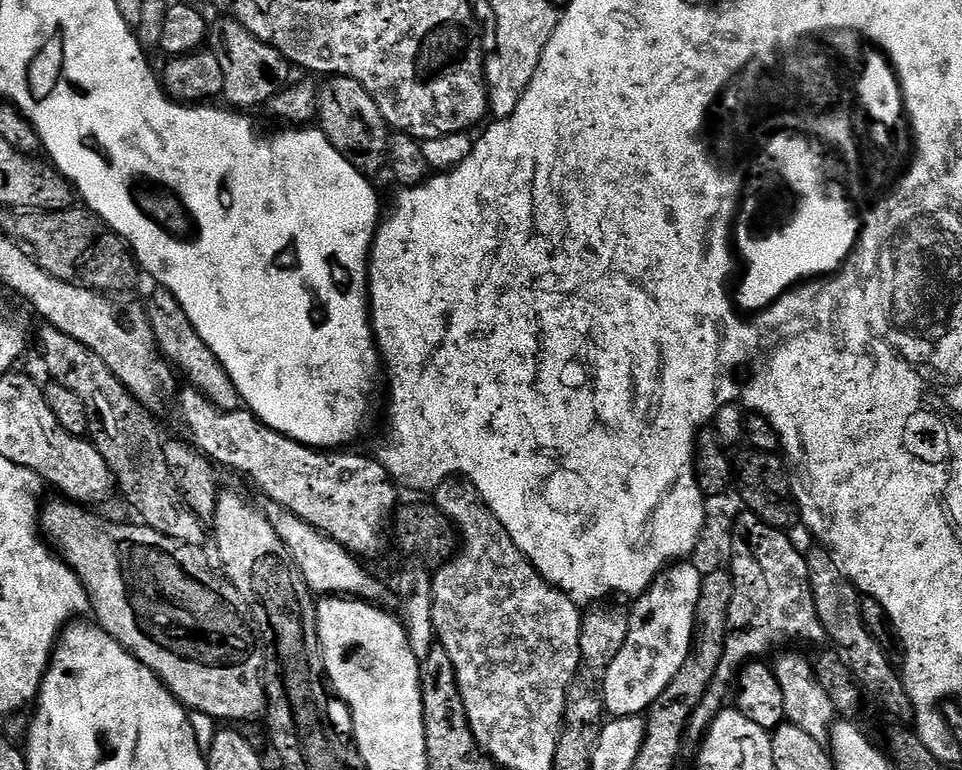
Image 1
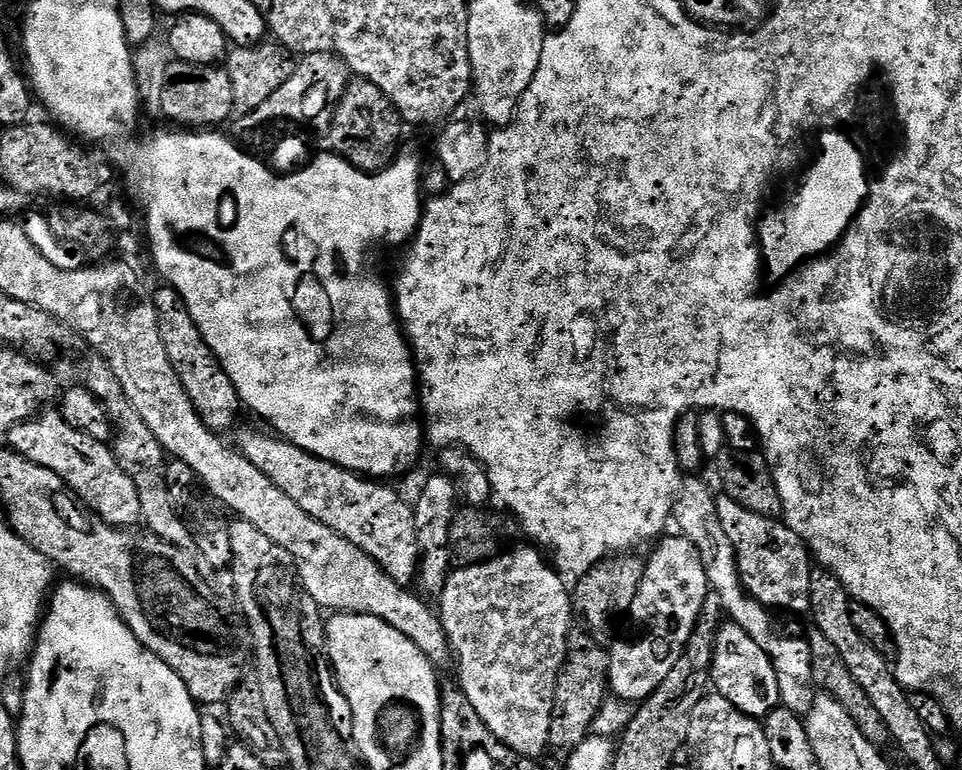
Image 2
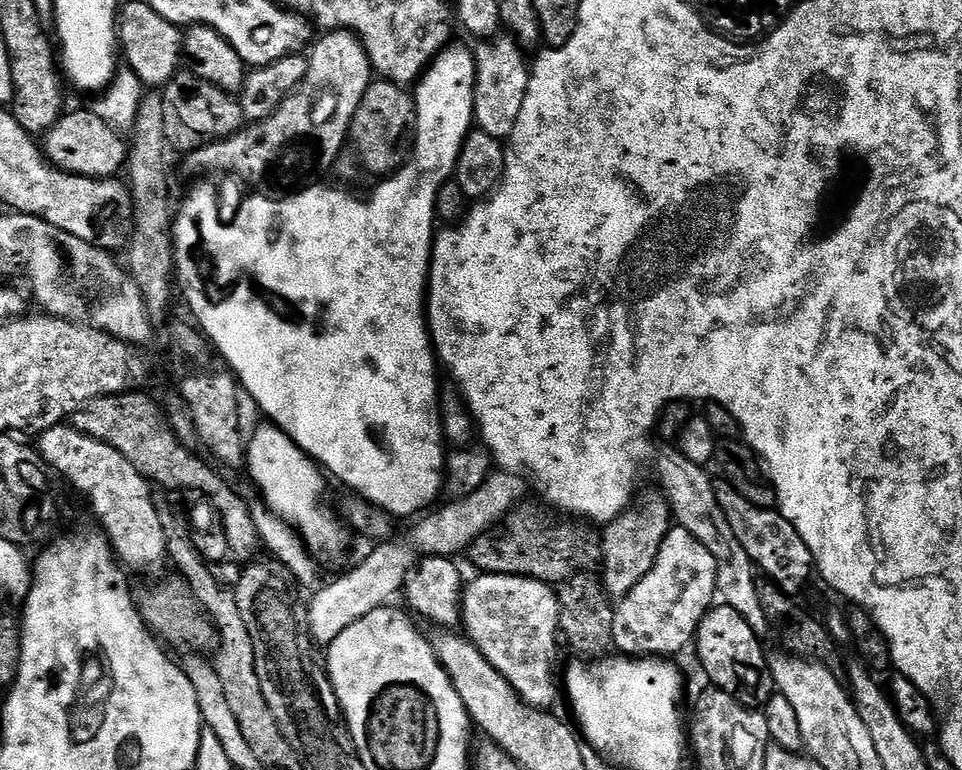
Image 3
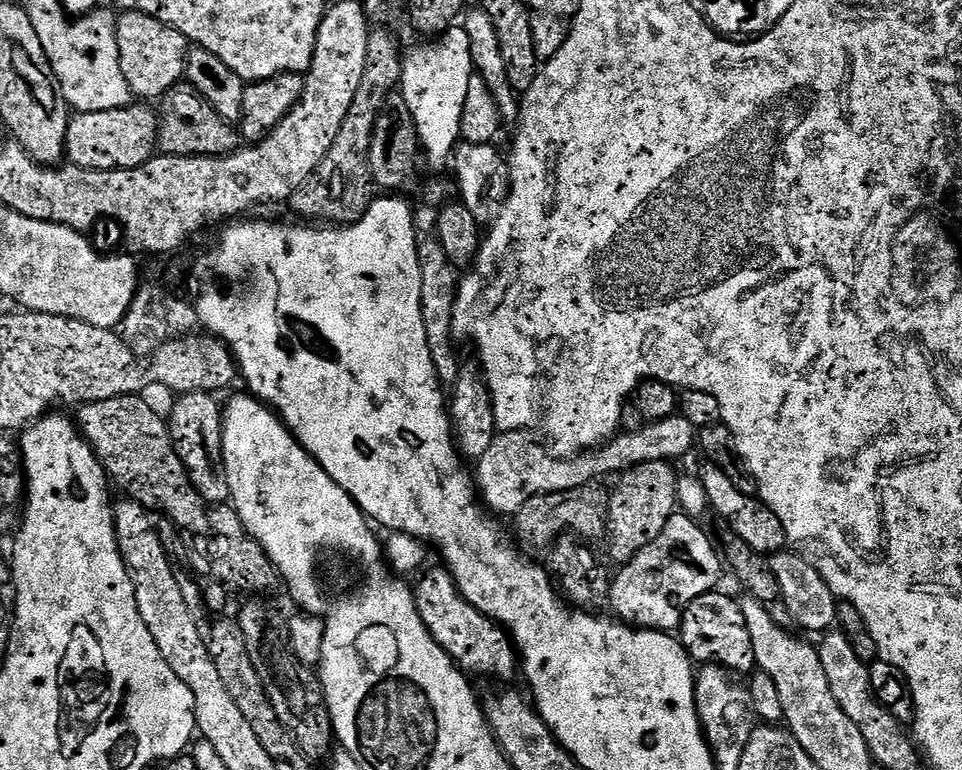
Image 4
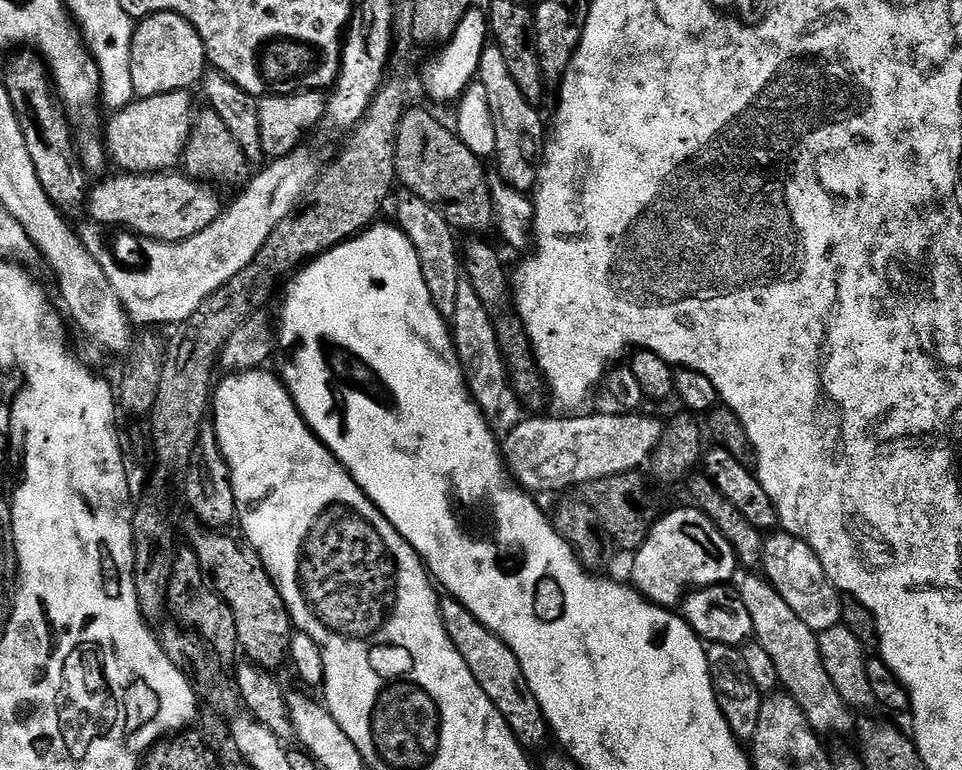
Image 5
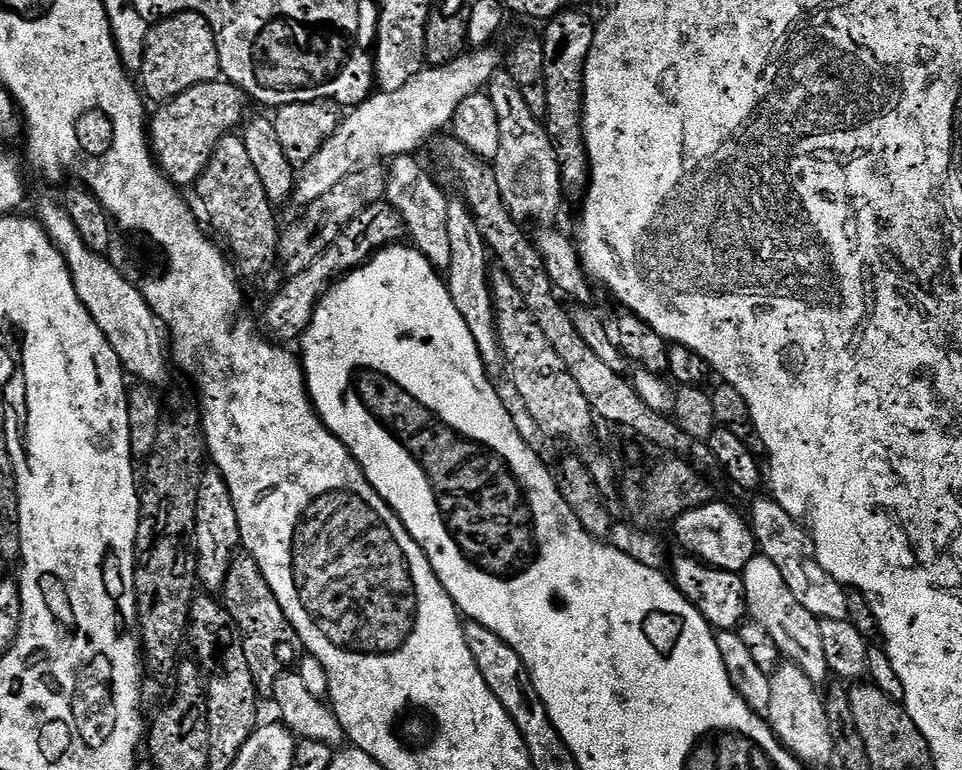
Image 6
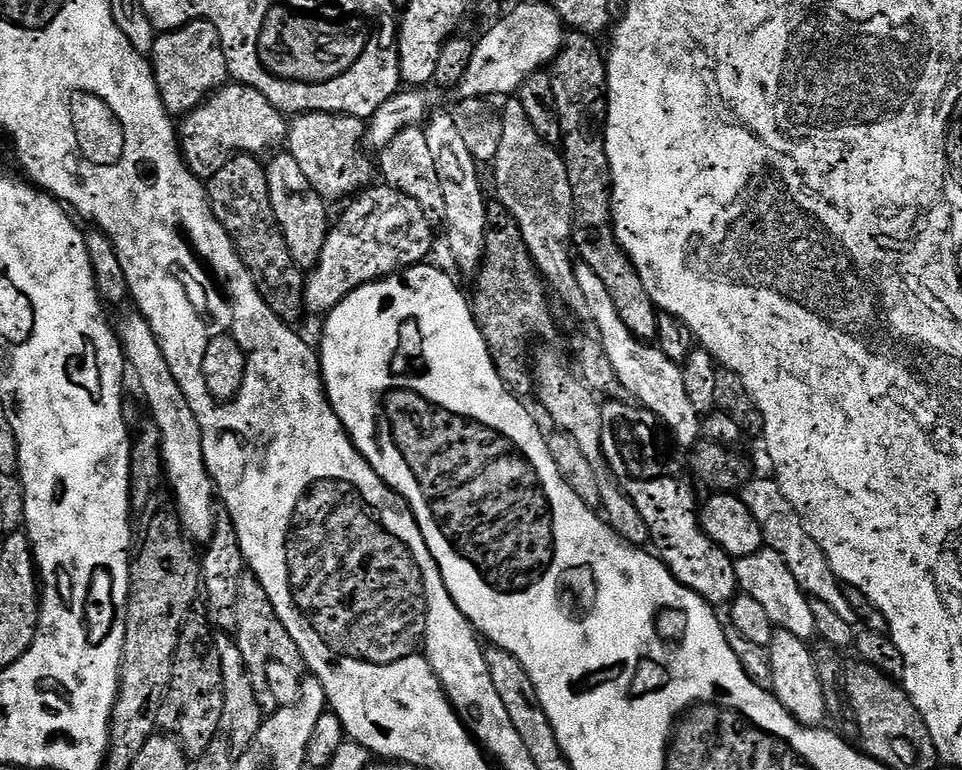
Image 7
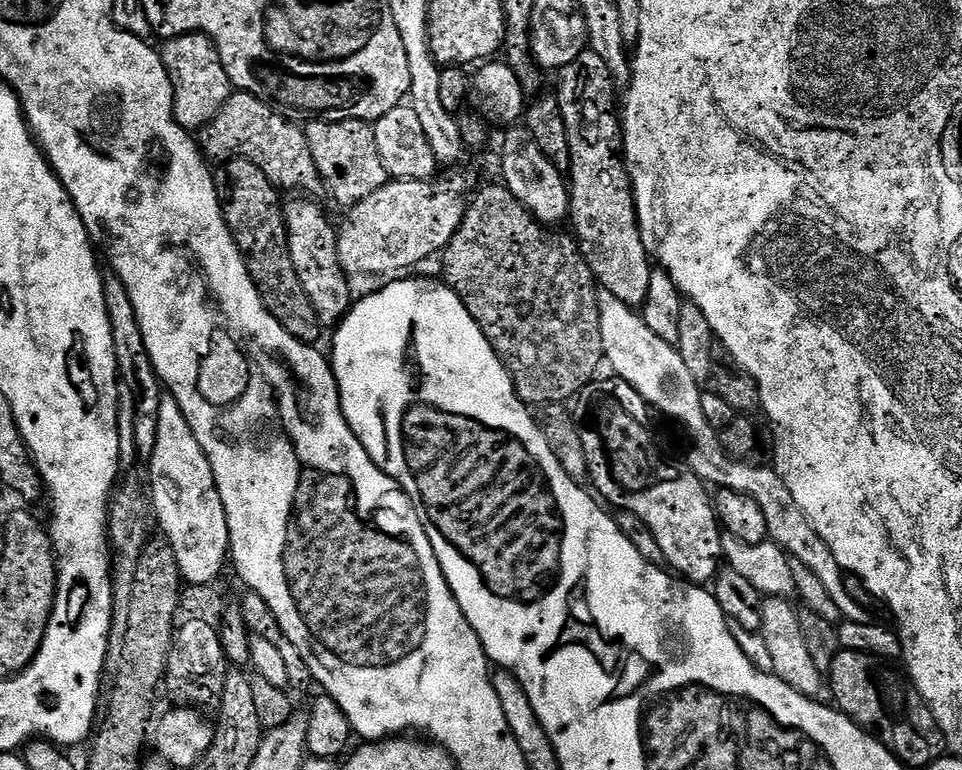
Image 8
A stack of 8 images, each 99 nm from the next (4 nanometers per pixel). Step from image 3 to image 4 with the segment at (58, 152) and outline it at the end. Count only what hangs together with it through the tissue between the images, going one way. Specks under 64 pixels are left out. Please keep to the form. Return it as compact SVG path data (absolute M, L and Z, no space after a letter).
M136 102L126 108L73 115L68 125L68 139L75 163L97 172L109 172L115 168L143 168L158 152L156 116L148 108L151 107Z

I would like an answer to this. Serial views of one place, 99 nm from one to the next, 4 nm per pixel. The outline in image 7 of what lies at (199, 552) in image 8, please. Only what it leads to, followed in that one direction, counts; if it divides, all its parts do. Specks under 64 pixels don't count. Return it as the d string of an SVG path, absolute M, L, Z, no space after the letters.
M135 310L129 312L120 328L118 324L120 347L124 349L127 367L131 375L132 372L136 375L140 392L152 411L151 423L156 424L160 431L166 484L169 484L167 487L174 497L174 507L180 514L180 524L191 540L204 546L216 533L218 500L216 485L212 483L204 461L202 430L198 426L198 418L194 418L194 410L190 410L190 402L186 402L186 394L182 394L182 386L178 386L178 378L170 374L170 365L162 355L158 338L154 338L154 330L150 330L150 322L146 322L146 318Z

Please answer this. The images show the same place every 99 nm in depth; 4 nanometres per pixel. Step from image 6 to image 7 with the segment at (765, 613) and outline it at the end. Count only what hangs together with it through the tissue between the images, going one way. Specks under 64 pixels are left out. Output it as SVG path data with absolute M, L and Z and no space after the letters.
M765 546L754 554L739 557L735 561L735 566L739 591L745 596L754 598L766 610L770 622L777 629L789 631L790 634L805 642L811 641L816 636L812 600L805 596L798 582L794 582L794 574L790 574L780 554L773 548Z

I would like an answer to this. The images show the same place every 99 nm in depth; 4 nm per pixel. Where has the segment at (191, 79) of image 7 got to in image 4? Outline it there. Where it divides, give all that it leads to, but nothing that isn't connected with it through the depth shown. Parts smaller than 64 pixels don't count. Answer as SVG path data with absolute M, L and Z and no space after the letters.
M131 10L125 16L128 26L121 29L120 37L123 63L133 93L144 102L152 102L148 100L156 100L159 96L167 97L179 85L176 83L185 79L190 53L188 37L171 24L163 24L157 16L146 16Z

